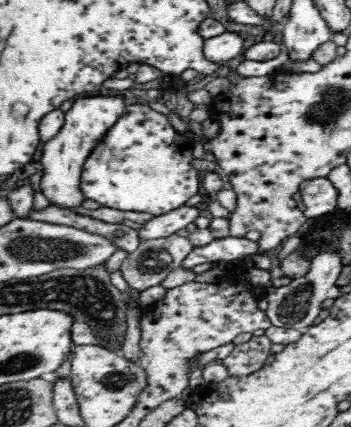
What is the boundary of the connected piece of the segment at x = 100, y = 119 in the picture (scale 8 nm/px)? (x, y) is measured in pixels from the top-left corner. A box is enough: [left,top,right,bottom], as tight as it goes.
[40,94,127,208]

